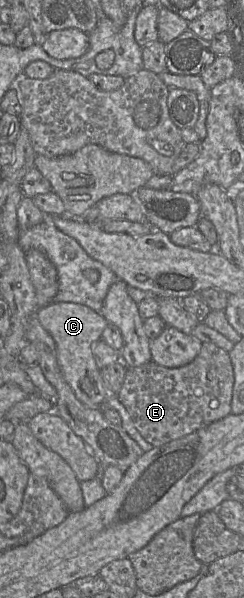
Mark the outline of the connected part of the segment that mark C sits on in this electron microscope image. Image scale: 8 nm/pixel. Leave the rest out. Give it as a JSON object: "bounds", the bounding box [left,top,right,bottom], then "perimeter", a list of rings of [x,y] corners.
{"bounds":[36,302,109,407],"perimeter":[[[52,302],[38,308],[36,316],[42,327],[51,335],[56,345],[56,359],[62,375],[75,396],[88,407],[100,407],[109,392],[103,382],[100,368],[92,352],[92,345],[101,339],[108,322],[90,307],[72,302]]]}

